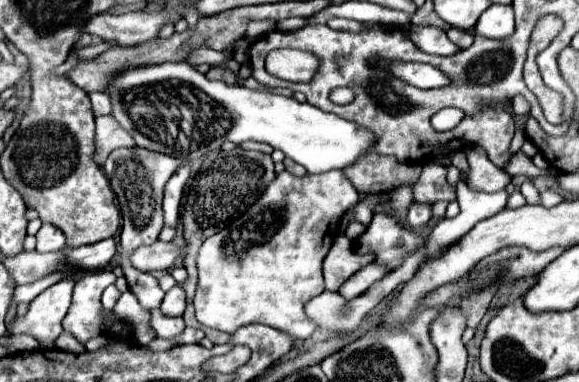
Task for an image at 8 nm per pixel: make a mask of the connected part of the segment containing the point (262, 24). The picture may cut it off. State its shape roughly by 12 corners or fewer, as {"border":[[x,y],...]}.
{"border":[[250,21],[246,37],[254,41],[270,33],[276,21]]}

